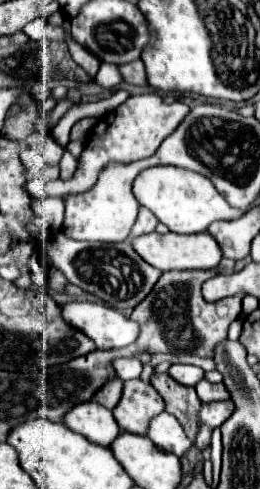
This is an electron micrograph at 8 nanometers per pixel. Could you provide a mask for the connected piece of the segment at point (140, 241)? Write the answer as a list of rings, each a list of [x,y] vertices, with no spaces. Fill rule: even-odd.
[[[150,233],[134,239],[134,251],[142,255],[146,263],[160,271],[192,271],[192,269],[216,269],[222,261],[222,251],[216,239],[210,233],[196,233],[196,235],[176,235],[176,233]]]

